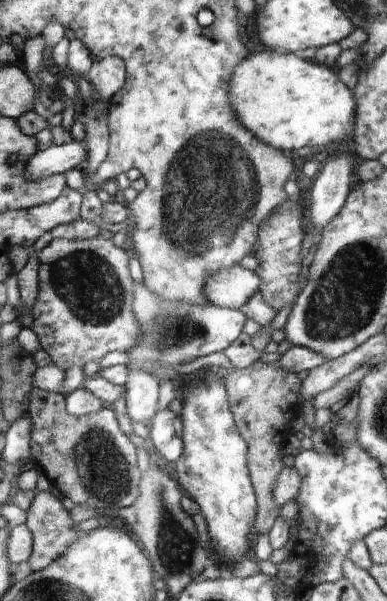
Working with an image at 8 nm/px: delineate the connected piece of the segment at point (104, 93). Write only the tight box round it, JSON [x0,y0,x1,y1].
[86,56,126,101]

